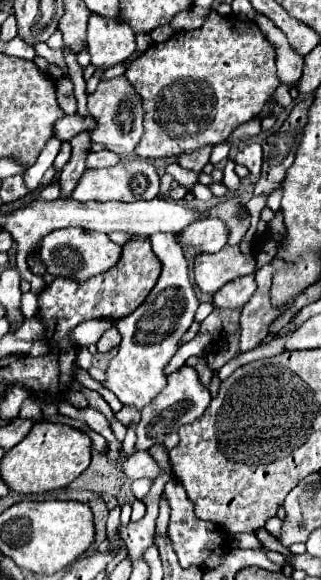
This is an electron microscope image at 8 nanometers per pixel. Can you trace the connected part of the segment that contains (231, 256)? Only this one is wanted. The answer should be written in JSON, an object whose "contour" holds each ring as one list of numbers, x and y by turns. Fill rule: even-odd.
{"contour":[[225,246,215,254,197,254,195,282,203,292,217,292,227,282,255,274,255,254,243,254,239,246]]}

